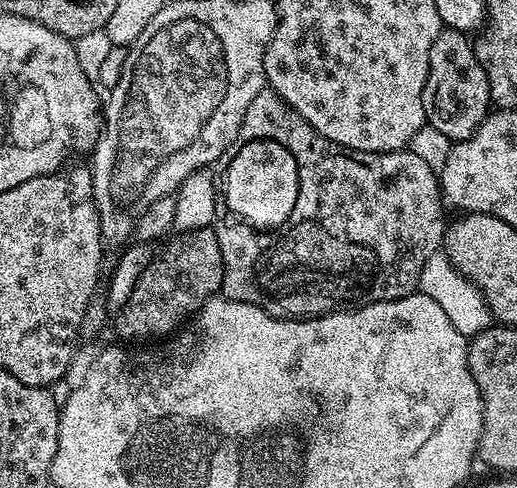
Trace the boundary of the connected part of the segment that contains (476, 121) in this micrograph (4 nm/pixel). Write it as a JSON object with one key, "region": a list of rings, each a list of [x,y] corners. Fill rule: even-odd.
{"region":[[[443,27],[440,35],[436,35],[436,43],[432,43],[432,51],[428,51],[428,79],[424,83],[422,102],[424,103],[424,115],[426,124],[440,131],[441,135],[453,143],[468,139],[482,126],[492,109],[490,100],[490,88],[488,87],[488,75],[484,75],[484,67],[478,56],[474,54],[474,45],[465,32],[460,29],[447,29]]]}

